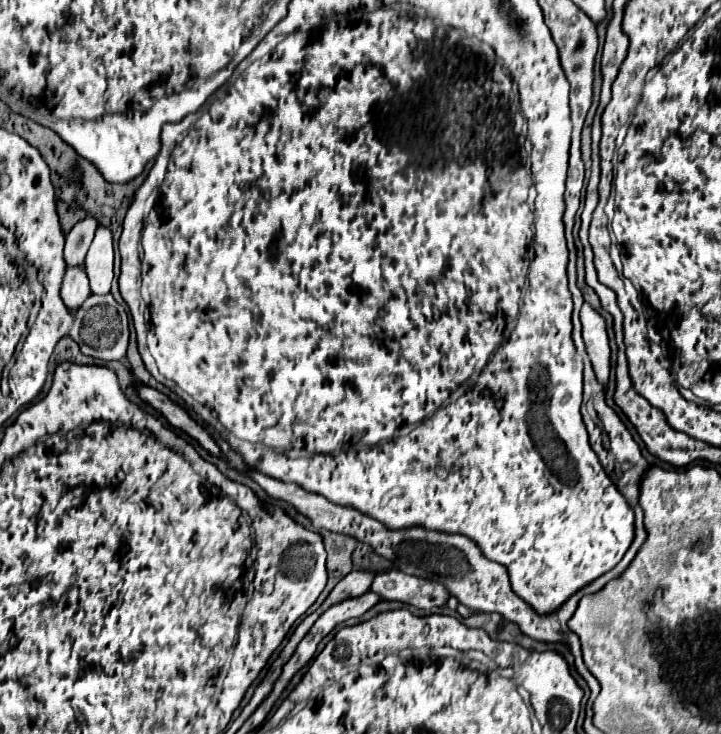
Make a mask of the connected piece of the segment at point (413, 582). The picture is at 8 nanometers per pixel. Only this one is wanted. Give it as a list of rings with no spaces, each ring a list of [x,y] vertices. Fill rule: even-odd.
[[[399,570],[375,574],[371,590],[385,600],[401,600],[423,610],[443,606],[449,598],[449,592],[443,584],[435,584],[435,580],[409,576]]]

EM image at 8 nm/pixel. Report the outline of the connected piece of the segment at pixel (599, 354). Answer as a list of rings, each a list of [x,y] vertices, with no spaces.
[[[583,304],[581,324],[583,324],[583,340],[587,346],[587,354],[591,358],[595,376],[601,382],[601,386],[607,388],[609,372],[611,372],[611,348],[605,332],[605,320],[589,304]]]

